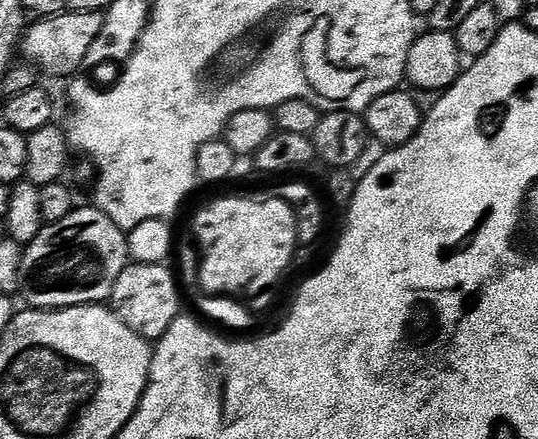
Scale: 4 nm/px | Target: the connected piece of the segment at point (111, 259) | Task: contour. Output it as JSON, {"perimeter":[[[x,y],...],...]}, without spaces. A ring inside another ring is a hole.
{"perimeter":[[[77,208],[66,220],[47,223],[44,231],[24,246],[22,260],[22,280],[20,289],[29,307],[38,310],[65,310],[68,306],[90,306],[104,304],[111,299],[114,284],[118,284],[118,276],[122,276],[125,266],[129,265],[128,239],[125,231],[110,220],[102,211],[89,208]]]}

